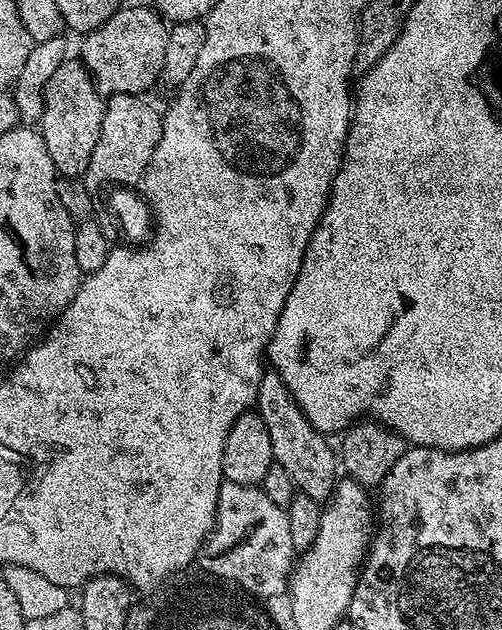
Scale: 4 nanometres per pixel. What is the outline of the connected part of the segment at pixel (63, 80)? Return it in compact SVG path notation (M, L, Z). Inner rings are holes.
M64 60L62 67L58 67L46 83L44 110L38 128L46 143L46 151L50 151L50 159L54 159L57 174L61 178L80 179L90 163L90 155L94 155L94 143L98 143L98 135L102 131L106 97L92 82L83 60L72 60Z

